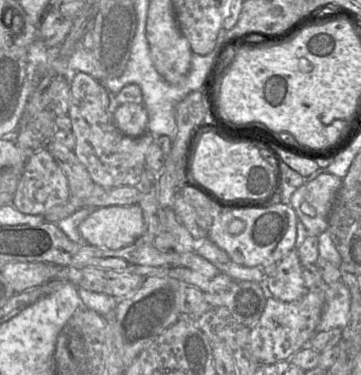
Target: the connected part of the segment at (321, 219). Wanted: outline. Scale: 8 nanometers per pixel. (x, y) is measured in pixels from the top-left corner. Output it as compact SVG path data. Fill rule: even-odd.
M322 173L293 193L290 205L304 224L307 235L318 236L328 229L329 213L341 184L338 176Z

